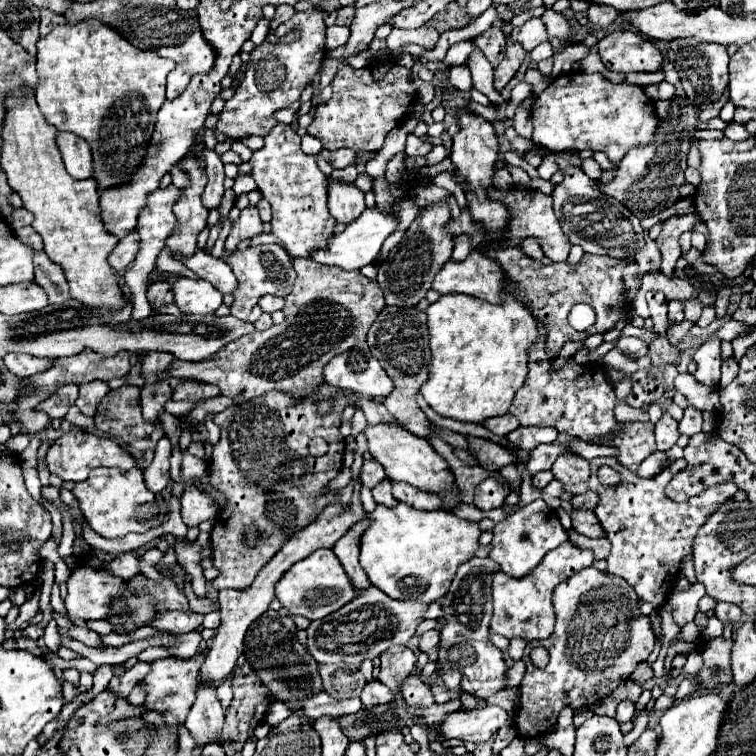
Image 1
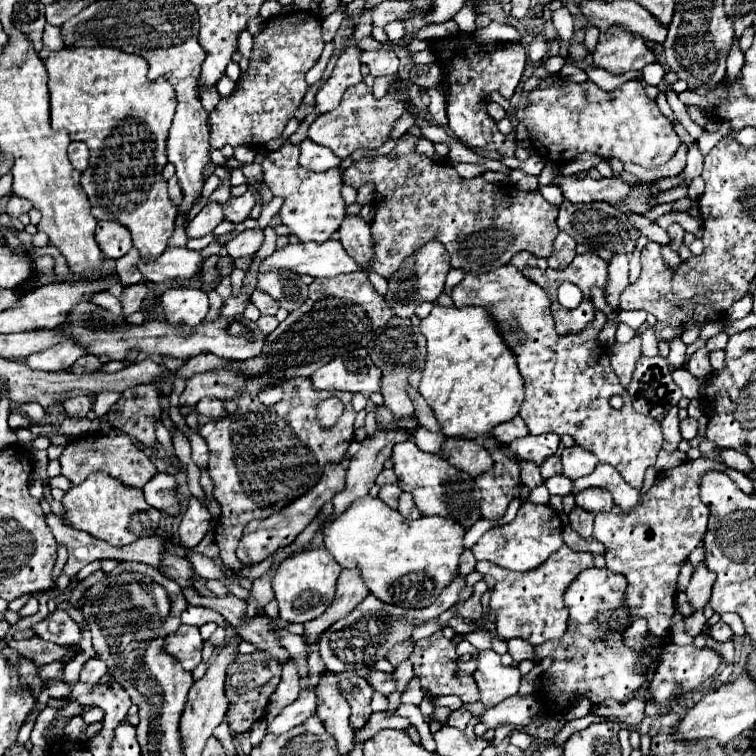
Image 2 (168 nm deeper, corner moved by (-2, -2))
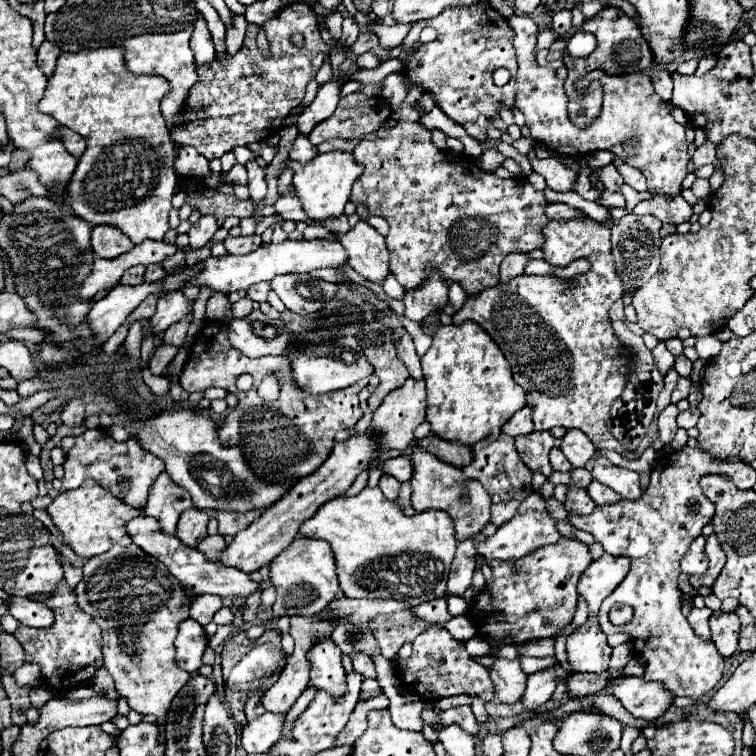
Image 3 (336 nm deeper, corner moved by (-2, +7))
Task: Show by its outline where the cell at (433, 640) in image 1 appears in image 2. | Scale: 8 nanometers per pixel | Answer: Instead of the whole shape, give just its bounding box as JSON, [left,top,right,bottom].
[411,630,479,704]

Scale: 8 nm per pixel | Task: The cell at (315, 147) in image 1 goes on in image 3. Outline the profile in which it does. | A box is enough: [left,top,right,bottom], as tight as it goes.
[289,135,317,163]

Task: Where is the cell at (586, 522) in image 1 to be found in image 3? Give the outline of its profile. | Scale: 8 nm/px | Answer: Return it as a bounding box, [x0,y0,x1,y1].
[565,487,595,513]

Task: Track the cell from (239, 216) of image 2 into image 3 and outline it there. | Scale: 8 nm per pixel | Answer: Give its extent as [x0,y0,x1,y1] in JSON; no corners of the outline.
[181,185,253,227]

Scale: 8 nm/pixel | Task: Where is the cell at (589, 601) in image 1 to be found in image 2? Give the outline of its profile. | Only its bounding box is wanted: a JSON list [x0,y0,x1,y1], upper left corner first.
[535,568,645,712]

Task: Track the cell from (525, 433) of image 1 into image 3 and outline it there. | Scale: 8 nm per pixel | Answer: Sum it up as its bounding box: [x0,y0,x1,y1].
[515,431,555,479]

